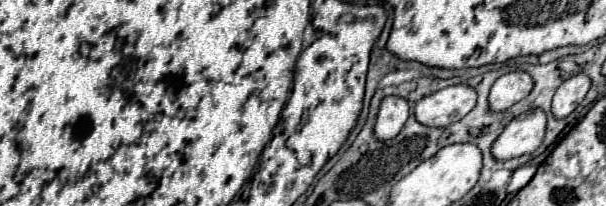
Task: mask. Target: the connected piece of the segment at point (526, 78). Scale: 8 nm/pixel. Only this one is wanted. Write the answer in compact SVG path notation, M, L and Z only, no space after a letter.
M508 72L500 76L490 90L490 110L502 112L530 94L534 80L528 72Z

